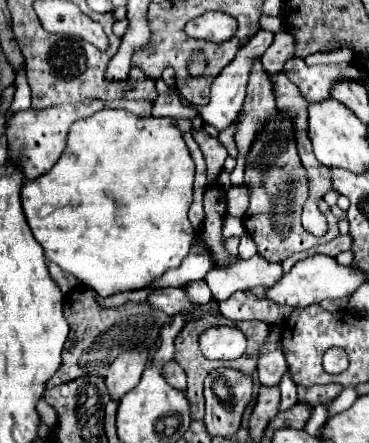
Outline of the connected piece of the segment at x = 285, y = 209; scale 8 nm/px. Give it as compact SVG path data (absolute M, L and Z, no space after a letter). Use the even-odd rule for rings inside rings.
M278 114L276 120L270 122L264 128L264 132L256 138L256 142L252 144L252 150L248 154L248 160L246 160L244 180L248 182L248 186L252 190L250 206L242 218L244 228L256 240L256 244L260 248L260 256L266 258L268 262L282 262L284 258L292 256L294 252L304 252L312 246L324 244L338 236L338 226L336 226L338 220L324 202L320 202L320 208L322 208L320 212L328 220L328 232L324 236L318 238L318 236L306 232L300 224L302 206L308 200L308 178L306 178L306 170L296 152L294 130L292 130L292 122L288 120L288 116ZM288 176L292 176L294 186L284 186Z

